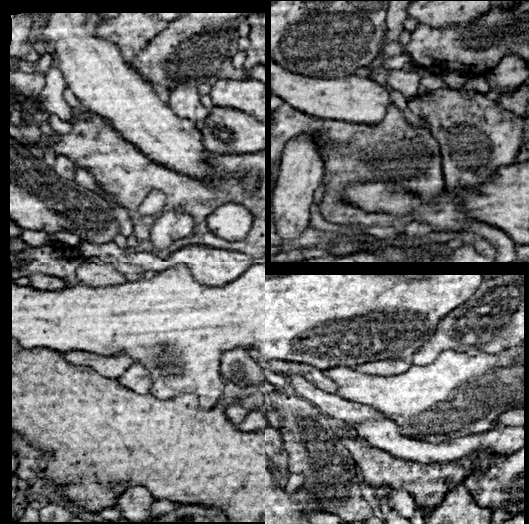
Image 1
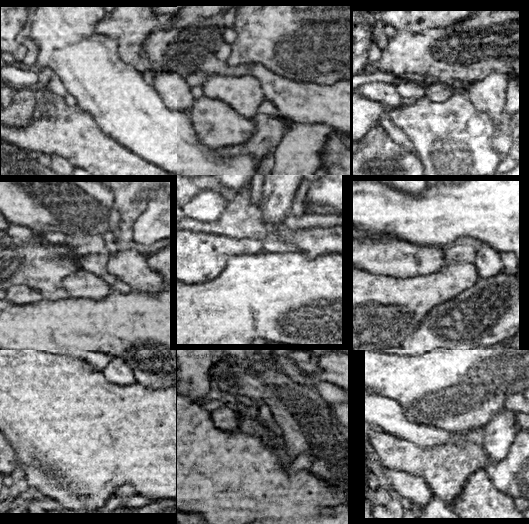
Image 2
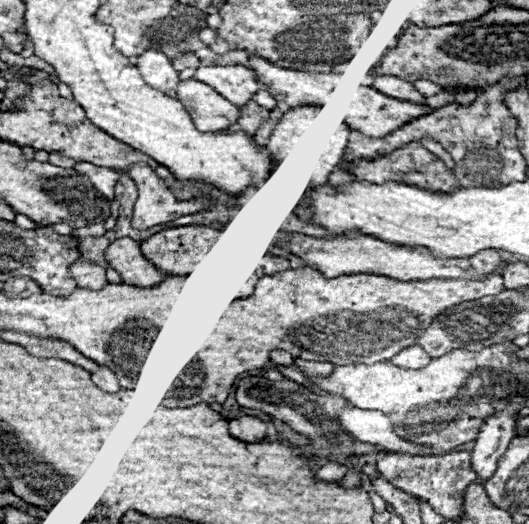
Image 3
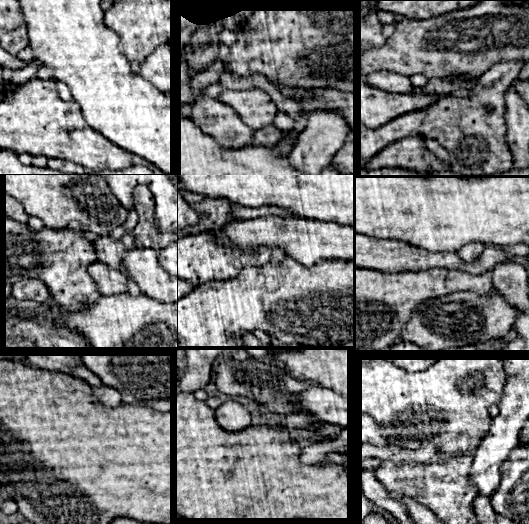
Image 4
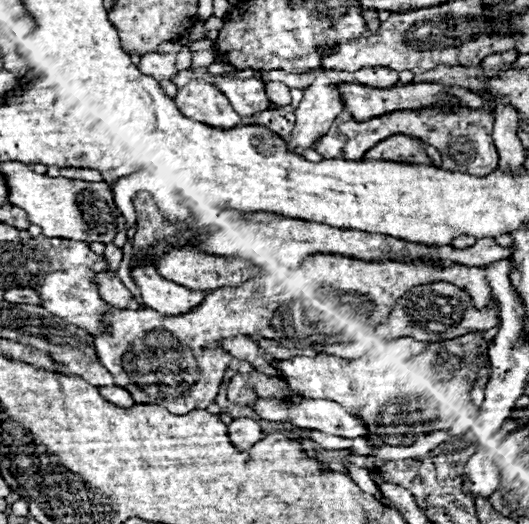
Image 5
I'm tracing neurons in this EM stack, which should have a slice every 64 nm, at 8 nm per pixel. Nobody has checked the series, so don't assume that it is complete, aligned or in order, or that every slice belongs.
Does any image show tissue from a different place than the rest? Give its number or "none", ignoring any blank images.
none

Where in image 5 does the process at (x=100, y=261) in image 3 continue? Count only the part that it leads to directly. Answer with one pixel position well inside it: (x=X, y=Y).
(x=113, y=257)

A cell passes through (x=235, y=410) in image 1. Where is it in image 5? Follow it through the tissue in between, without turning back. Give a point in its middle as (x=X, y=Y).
(x=245, y=433)

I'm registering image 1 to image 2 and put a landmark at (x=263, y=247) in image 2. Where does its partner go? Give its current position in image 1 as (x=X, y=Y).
(x=280, y=252)

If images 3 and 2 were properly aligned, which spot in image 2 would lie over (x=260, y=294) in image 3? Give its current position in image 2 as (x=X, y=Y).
(x=230, y=276)

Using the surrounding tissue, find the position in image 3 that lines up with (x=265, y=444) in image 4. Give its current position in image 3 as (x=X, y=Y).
(x=285, y=461)

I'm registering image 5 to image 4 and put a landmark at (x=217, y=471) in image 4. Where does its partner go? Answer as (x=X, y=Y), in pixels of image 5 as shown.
(x=228, y=483)

